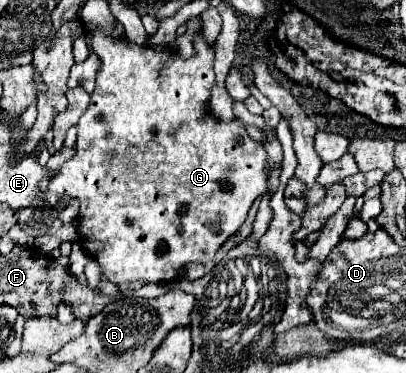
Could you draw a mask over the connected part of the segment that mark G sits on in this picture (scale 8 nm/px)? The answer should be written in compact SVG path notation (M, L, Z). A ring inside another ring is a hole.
M98 25L90 27L90 47L92 51L100 57L100 71L96 77L96 89L90 95L90 105L84 111L84 115L80 117L76 129L78 129L78 137L76 137L76 147L74 147L74 157L70 157L62 169L58 171L56 177L50 179L48 183L48 191L56 193L60 197L72 197L80 201L80 217L78 217L78 229L80 229L80 245L86 249L86 253L90 253L92 259L98 261L98 265L102 267L104 275L112 281L112 283L126 283L126 281L148 281L148 283L164 283L164 281L174 281L182 275L184 267L188 263L206 263L214 257L214 253L218 251L218 247L232 237L244 223L252 203L256 197L264 195L268 185L268 169L266 169L266 149L260 141L254 141L246 129L244 123L234 117L230 121L224 119L216 119L210 113L210 95L212 89L216 85L216 77L212 71L212 63L214 63L214 51L212 47L202 41L202 31L198 31L194 35L194 55L188 59L176 57L176 53L172 49L164 49L164 51L156 51L150 45L142 47L136 45L132 41L128 41L126 37L110 37L106 35L106 31Z

